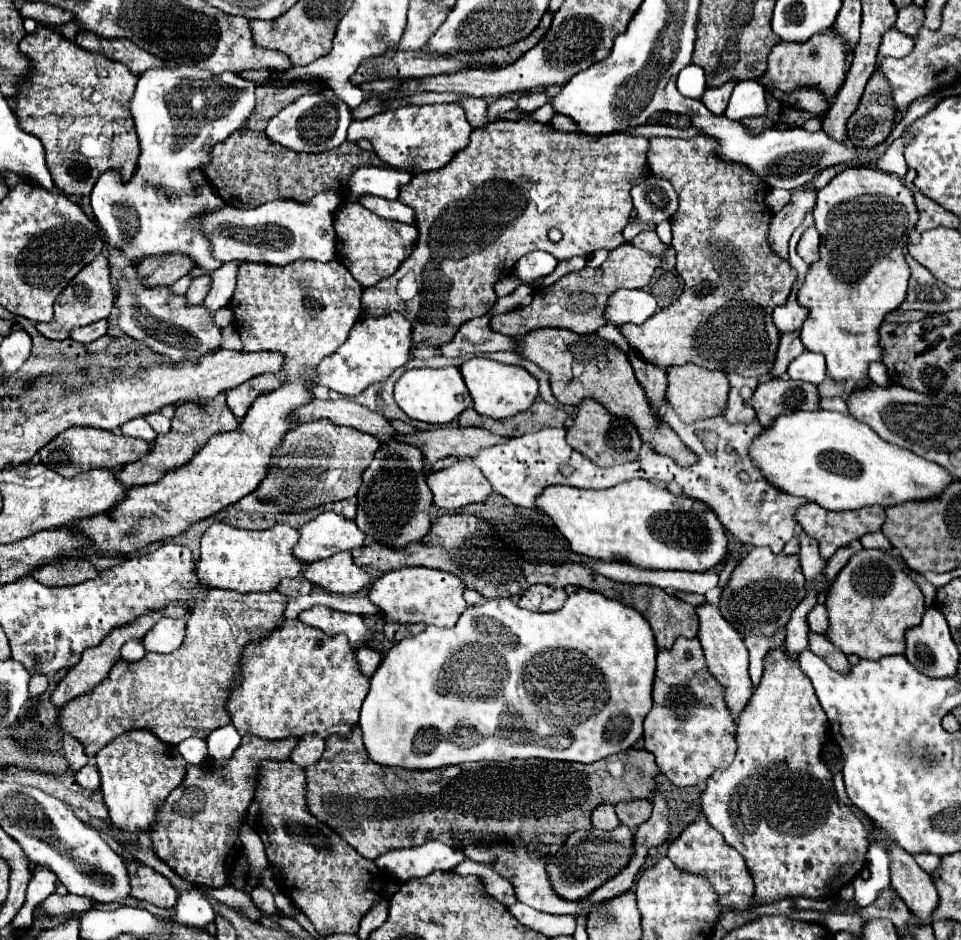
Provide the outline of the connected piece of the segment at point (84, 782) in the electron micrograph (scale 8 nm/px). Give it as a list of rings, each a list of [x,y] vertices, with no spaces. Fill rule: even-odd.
[[[93,762],[85,764],[77,774],[75,774],[75,780],[81,788],[85,790],[97,790],[99,788],[99,770]]]

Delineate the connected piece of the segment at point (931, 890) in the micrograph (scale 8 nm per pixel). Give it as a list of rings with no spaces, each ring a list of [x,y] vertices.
[[[887,840],[885,844],[891,858],[891,864],[889,864],[891,886],[915,916],[923,918],[925,922],[931,920],[931,914],[939,902],[931,876],[925,870],[921,870],[913,860],[913,856],[907,854],[893,840]]]

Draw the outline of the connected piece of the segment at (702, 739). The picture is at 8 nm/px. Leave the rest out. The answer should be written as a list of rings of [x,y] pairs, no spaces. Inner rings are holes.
[[[677,638],[673,648],[657,652],[657,670],[655,670],[655,684],[653,684],[653,708],[645,718],[645,750],[655,756],[657,766],[661,772],[675,784],[675,786],[697,786],[703,784],[715,770],[725,770],[737,750],[735,742],[737,724],[729,714],[721,684],[709,674],[701,642],[697,638]]]

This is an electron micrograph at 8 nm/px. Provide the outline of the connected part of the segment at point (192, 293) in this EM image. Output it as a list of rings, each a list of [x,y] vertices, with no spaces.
[[[203,274],[203,276],[195,278],[193,284],[189,286],[187,294],[185,294],[189,298],[189,304],[201,304],[205,300],[209,288],[211,288],[211,276],[209,274]]]

